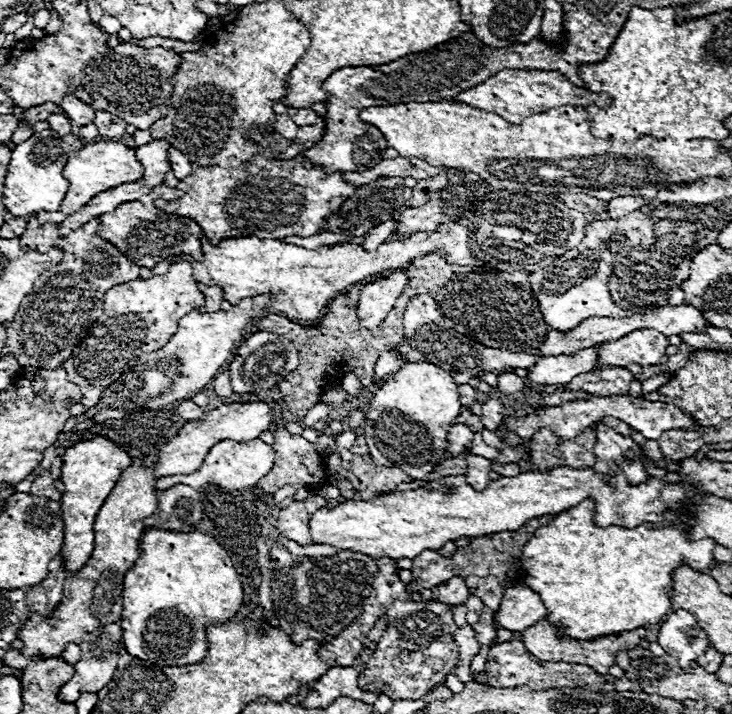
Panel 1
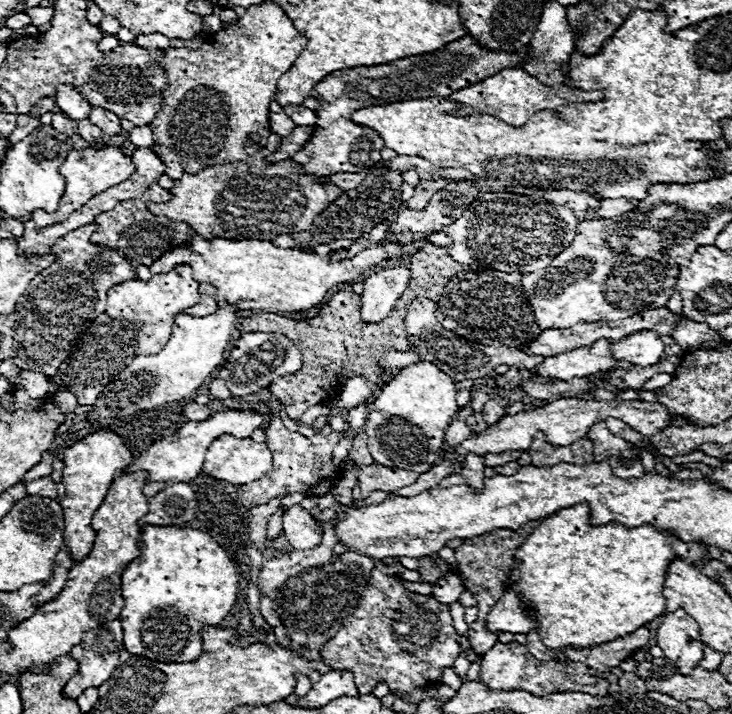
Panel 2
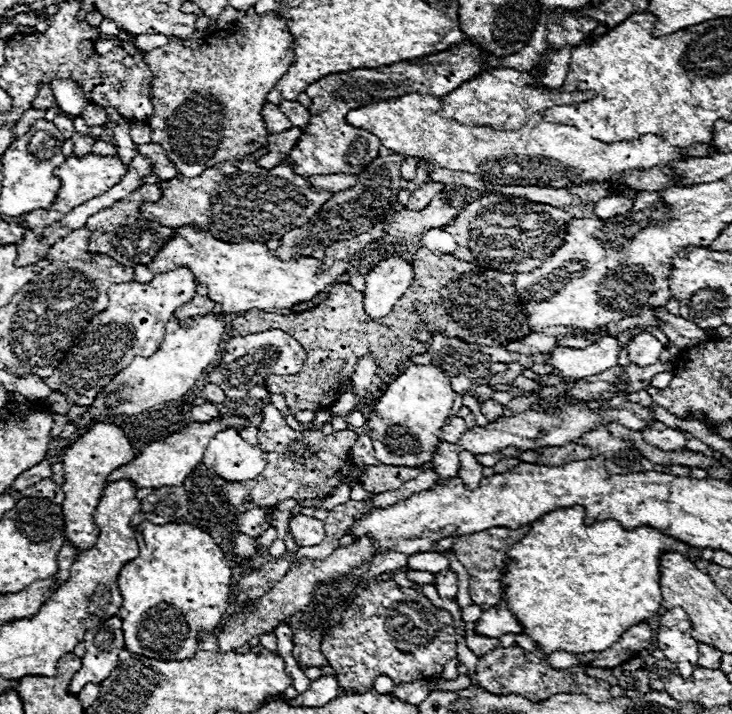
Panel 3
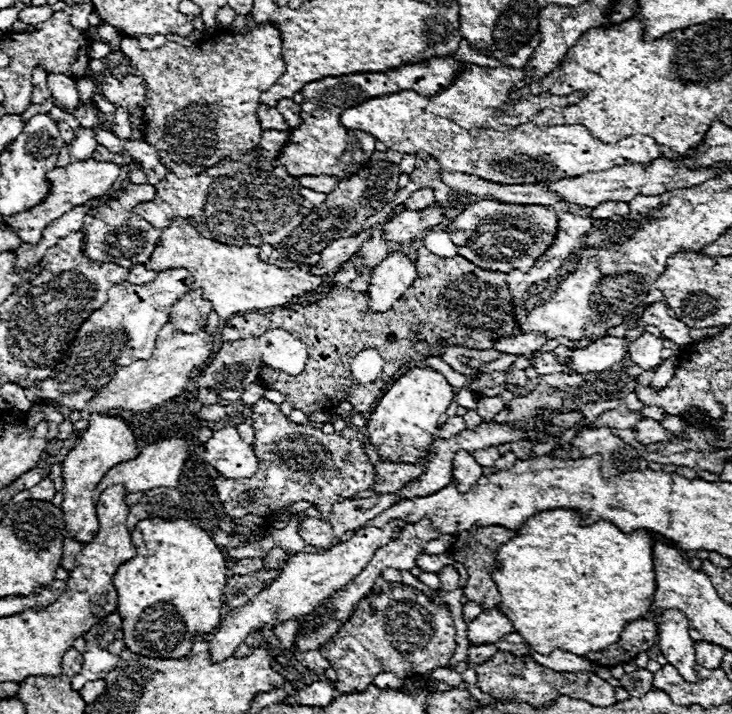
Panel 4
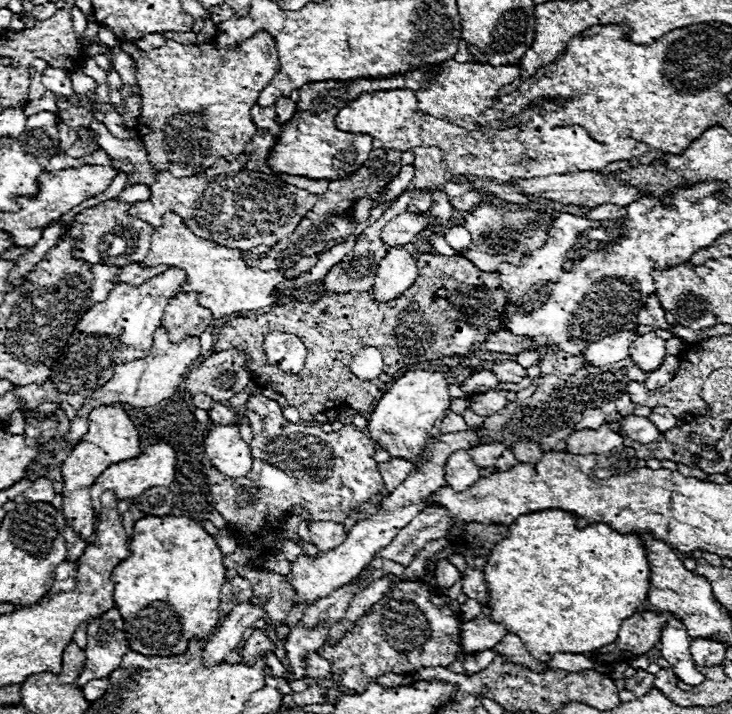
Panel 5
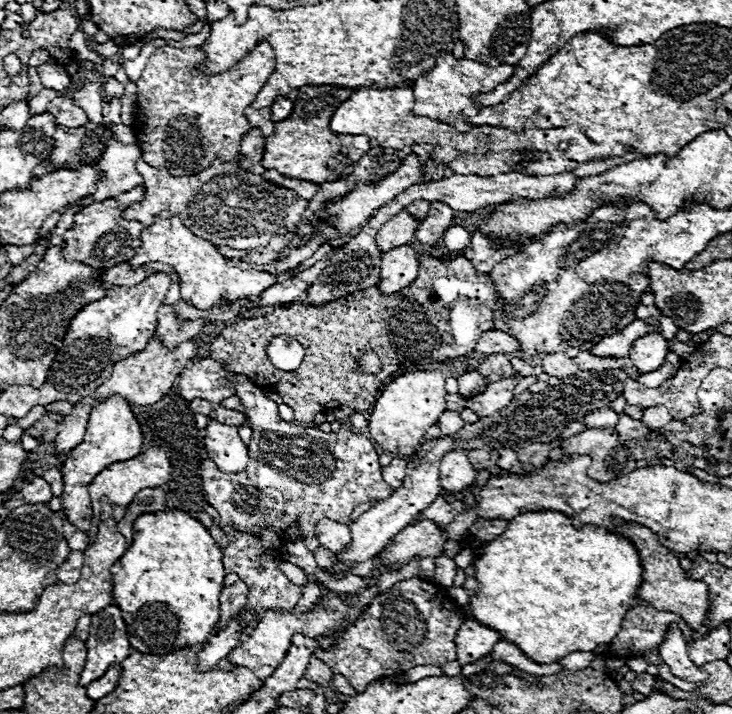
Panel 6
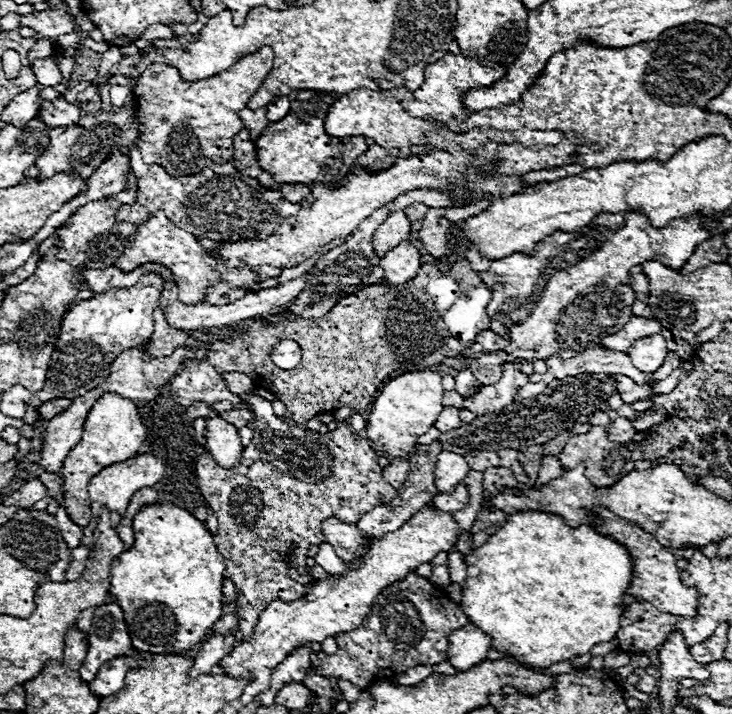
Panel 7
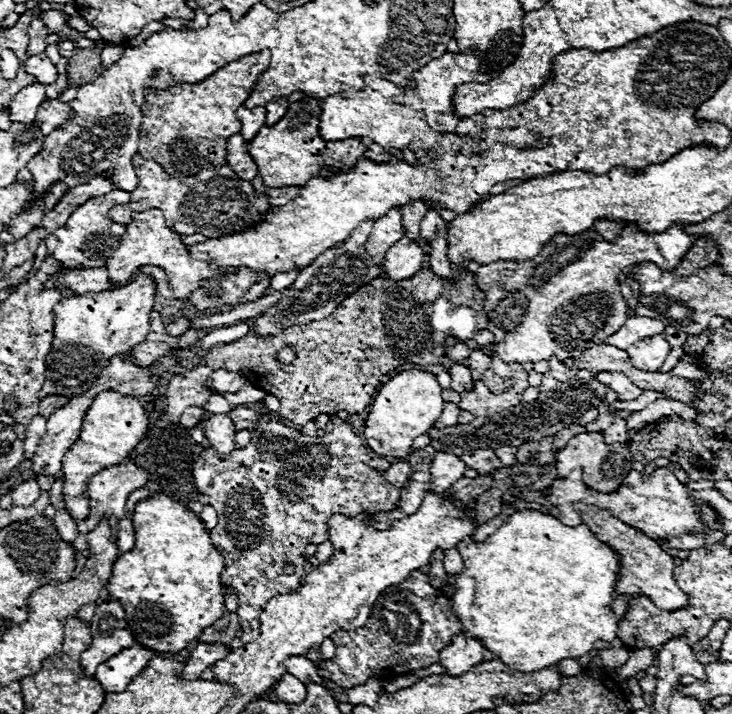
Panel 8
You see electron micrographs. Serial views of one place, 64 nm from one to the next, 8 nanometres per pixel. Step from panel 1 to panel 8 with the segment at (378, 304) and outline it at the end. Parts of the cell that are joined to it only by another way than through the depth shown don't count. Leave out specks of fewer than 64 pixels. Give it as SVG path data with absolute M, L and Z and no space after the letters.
M404 236L402 240L398 240L386 252L384 270L394 280L406 280L412 274L416 274L418 268L422 268L422 260L424 260L422 248L414 240L410 240L410 238Z

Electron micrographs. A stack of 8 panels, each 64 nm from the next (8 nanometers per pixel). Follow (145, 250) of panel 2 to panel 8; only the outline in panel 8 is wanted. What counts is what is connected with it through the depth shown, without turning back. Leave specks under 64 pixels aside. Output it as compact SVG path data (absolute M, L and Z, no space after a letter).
M112 190L110 194L86 200L82 206L78 206L70 214L70 218L66 220L66 226L58 228L54 234L50 234L50 238L44 240L44 244L48 248L48 254L56 262L64 262L62 264L64 268L70 268L70 266L86 266L86 268L100 266L102 268L106 258L118 246L118 238L124 234L124 226L106 222L106 214L114 204L124 204L128 200L130 200L130 194L124 192L124 190Z

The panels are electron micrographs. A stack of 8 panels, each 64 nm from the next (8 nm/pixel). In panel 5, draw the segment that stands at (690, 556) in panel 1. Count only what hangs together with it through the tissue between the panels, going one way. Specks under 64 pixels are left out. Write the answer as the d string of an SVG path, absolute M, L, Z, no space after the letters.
M540 510L520 516L510 526L508 538L502 538L490 550L482 574L490 594L484 614L500 622L508 634L518 636L540 662L548 662L560 652L586 654L612 644L618 638L622 620L644 604L650 586L648 560L638 536L618 534L606 524L578 528L576 516L562 510Z

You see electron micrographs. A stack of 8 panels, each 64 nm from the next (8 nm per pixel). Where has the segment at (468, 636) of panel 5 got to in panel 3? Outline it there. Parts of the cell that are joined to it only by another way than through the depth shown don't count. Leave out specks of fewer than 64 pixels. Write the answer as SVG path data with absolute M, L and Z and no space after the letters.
M502 600L498 606L482 612L478 622L474 624L474 632L478 636L486 636L486 638L500 638L502 634L520 634L522 626L510 614L506 600Z

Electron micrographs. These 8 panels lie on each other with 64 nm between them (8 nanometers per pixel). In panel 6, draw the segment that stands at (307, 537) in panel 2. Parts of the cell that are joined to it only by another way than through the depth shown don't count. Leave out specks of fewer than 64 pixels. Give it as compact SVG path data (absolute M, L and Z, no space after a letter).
M320 520L316 530L318 530L318 542L322 546L326 546L328 550L340 552L340 550L344 550L352 542L350 528L346 524L340 524L340 522Z

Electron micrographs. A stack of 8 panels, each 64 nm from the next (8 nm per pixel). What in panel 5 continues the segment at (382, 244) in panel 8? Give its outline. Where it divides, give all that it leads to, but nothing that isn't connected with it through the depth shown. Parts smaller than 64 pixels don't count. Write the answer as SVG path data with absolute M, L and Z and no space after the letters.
M402 212L396 218L392 218L380 232L382 244L394 248L414 242L418 232L422 232L430 222L430 214L410 214Z

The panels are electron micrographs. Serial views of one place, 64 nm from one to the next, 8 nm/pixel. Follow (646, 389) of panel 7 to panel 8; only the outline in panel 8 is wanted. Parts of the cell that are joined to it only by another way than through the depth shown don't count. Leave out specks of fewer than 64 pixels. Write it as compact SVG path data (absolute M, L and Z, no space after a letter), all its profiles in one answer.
M598 372L596 380L612 388L618 394L618 400L636 400L642 394L638 386L634 386L624 374L618 374L618 372Z

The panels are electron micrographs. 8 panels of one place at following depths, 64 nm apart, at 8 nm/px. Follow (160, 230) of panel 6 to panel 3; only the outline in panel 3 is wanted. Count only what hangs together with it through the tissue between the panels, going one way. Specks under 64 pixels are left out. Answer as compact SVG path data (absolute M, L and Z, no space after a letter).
M178 226L178 232L162 246L162 250L154 256L154 260L146 266L154 270L154 274L162 270L174 270L178 266L186 266L198 284L208 288L208 298L222 306L222 314L238 314L248 310L270 310L270 308L292 308L298 302L312 300L318 292L330 286L336 276L344 274L348 266L352 266L358 258L350 262L334 262L324 272L318 272L320 260L310 256L282 262L278 260L262 242L242 242L242 244L228 244L196 230L194 226Z

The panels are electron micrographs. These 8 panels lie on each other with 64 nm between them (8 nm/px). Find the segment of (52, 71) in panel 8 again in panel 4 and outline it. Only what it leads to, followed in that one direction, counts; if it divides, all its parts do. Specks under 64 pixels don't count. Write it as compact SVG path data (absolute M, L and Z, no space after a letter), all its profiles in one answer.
M48 74L46 78L46 86L52 92L52 96L56 98L58 104L66 106L66 108L76 108L80 106L80 96L78 90L74 86L74 80L66 74Z

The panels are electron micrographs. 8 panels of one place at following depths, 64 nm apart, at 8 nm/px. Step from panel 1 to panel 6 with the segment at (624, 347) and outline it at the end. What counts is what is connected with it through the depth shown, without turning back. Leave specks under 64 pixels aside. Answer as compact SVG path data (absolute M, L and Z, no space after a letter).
M646 334L632 344L630 360L644 374L658 370L664 364L666 354L668 354L666 340L660 334Z

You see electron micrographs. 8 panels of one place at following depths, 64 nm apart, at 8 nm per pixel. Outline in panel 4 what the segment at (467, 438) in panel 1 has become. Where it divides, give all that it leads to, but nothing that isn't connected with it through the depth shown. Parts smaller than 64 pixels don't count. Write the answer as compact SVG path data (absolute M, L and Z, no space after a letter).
M450 416L440 428L438 428L438 436L440 438L452 438L454 434L466 430L466 424L462 420L462 416Z

